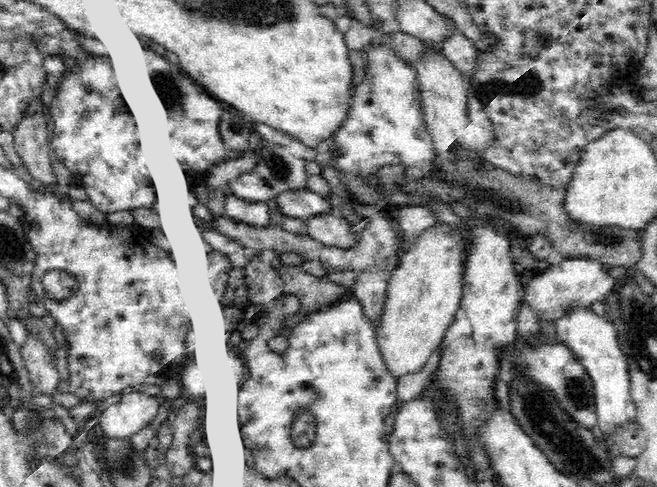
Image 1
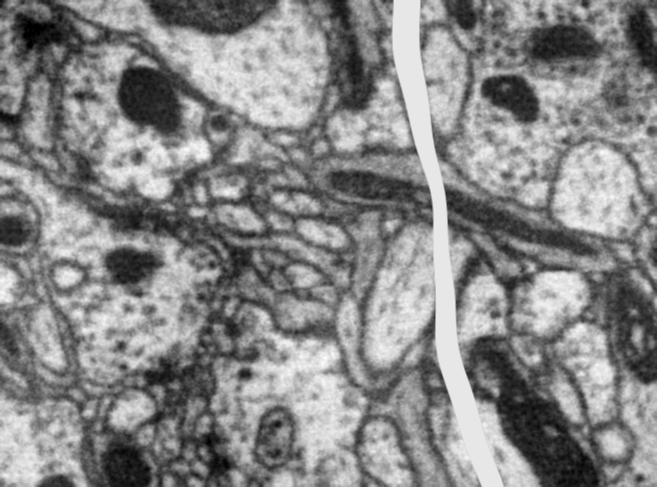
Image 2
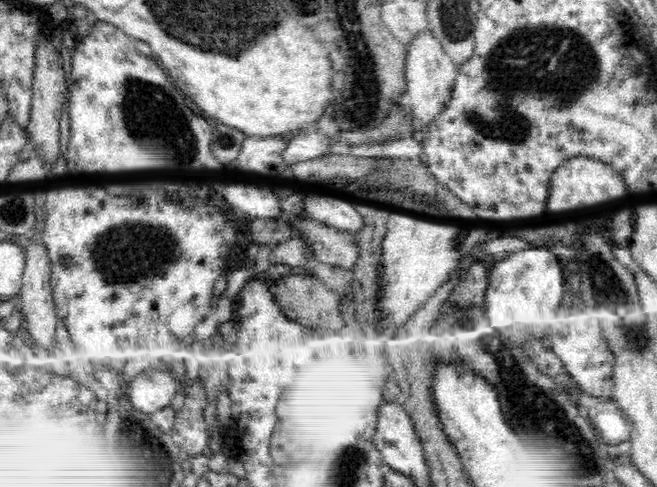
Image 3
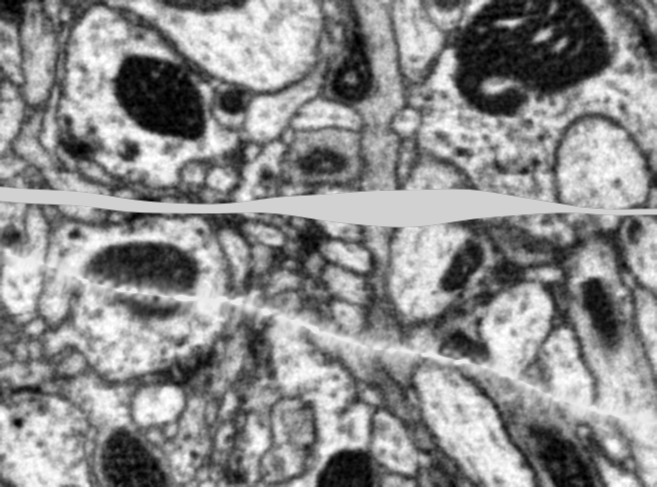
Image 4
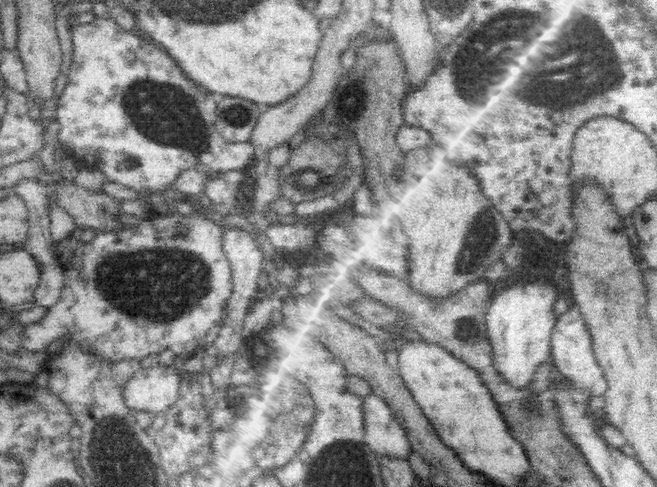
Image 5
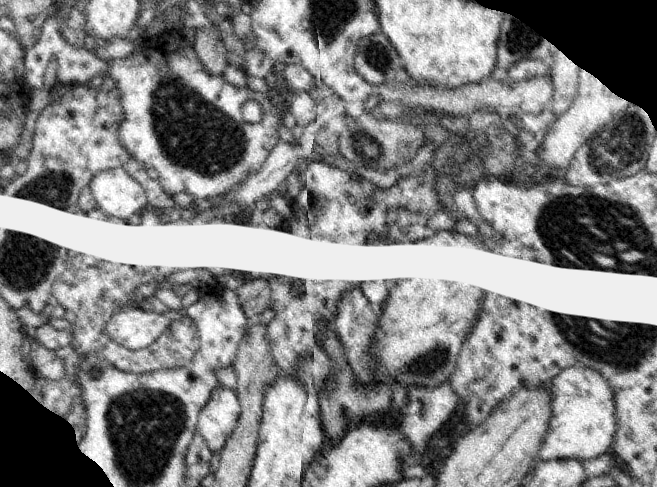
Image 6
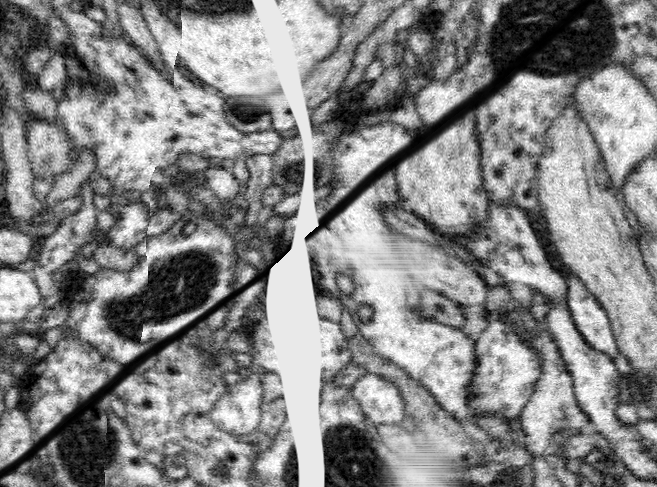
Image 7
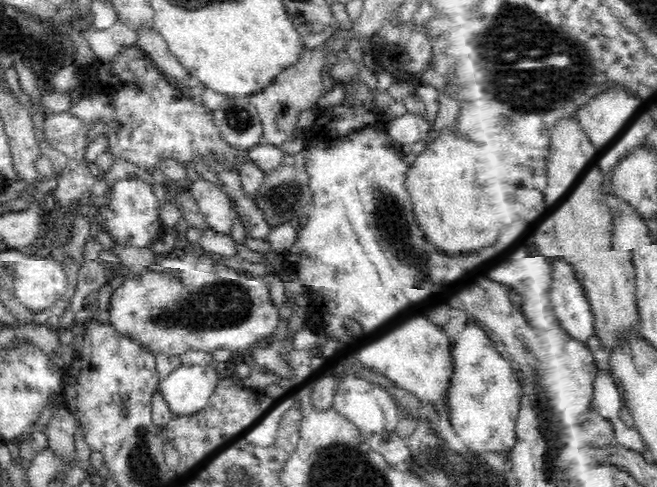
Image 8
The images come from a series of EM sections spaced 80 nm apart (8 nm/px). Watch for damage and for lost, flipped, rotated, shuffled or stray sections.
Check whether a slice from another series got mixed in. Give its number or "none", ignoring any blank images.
none

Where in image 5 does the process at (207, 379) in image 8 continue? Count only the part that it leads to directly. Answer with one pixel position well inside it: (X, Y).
(155, 389)

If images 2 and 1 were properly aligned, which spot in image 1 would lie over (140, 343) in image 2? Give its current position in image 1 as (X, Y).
(126, 353)

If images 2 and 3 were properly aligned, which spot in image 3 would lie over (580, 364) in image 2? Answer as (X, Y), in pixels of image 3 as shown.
(576, 349)

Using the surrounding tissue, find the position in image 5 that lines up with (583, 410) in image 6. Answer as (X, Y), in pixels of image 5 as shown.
(621, 147)

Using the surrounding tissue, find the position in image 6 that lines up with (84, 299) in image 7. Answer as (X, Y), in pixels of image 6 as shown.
(158, 70)

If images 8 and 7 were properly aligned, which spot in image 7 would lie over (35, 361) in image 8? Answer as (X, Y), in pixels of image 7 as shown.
(0, 365)

